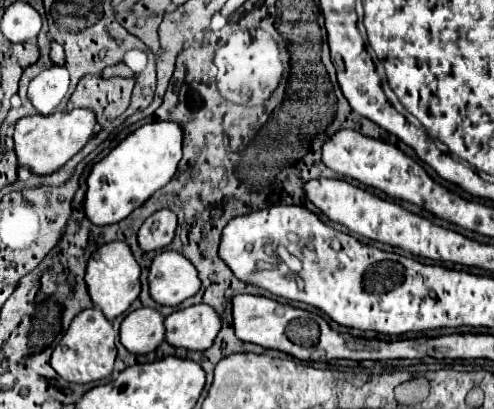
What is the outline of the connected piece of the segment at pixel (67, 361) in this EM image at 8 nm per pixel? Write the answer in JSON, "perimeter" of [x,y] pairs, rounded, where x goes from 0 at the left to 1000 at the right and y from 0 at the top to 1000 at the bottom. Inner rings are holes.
{"perimeter":[[[178,753],[146,782],[138,812],[109,851],[101,890],[134,934],[146,934],[146,939],[178,939],[178,934],[211,929],[231,905],[231,875],[235,875],[231,831],[235,831],[235,817],[223,782],[215,782],[198,753]]]}

